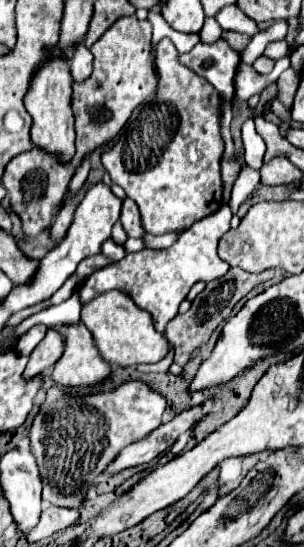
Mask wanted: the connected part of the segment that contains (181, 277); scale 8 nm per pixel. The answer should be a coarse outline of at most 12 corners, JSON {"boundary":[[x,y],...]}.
{"boundary":[[231,209],[193,223],[167,249],[141,249],[95,271],[81,305],[127,293],[157,331],[189,289],[229,271],[217,255]]}

